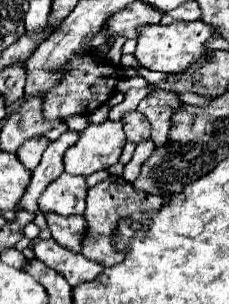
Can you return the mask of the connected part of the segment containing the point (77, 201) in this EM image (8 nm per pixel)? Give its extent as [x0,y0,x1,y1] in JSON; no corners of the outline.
[38,172,86,216]

